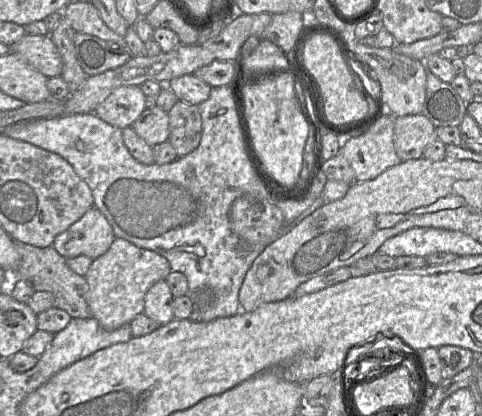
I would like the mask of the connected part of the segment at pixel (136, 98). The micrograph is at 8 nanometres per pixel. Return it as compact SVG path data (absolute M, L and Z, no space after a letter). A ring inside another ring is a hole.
M140 86L116 88L94 111L106 123L120 129L131 127L146 109L146 95Z

